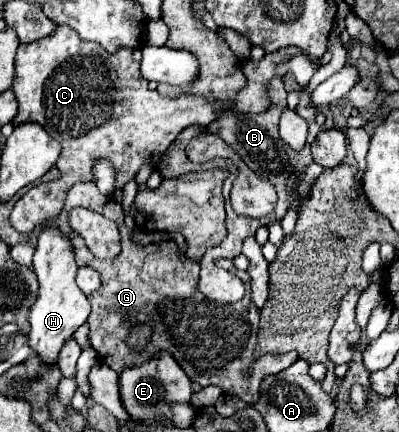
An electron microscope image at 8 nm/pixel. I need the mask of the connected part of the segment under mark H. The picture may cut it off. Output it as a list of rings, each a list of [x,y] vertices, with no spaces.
[[[46,228],[40,238],[34,252],[34,270],[40,282],[38,298],[34,306],[30,308],[30,334],[28,344],[34,348],[34,352],[40,356],[40,360],[46,366],[54,366],[58,360],[58,352],[62,344],[88,320],[90,316],[90,302],[82,294],[82,290],[76,286],[76,262],[70,242],[60,234],[56,228]]]

